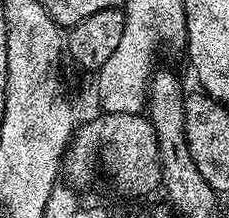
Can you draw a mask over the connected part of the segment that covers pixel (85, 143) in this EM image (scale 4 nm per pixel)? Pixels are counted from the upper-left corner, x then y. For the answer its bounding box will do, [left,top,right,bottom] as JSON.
[61,112,163,196]

